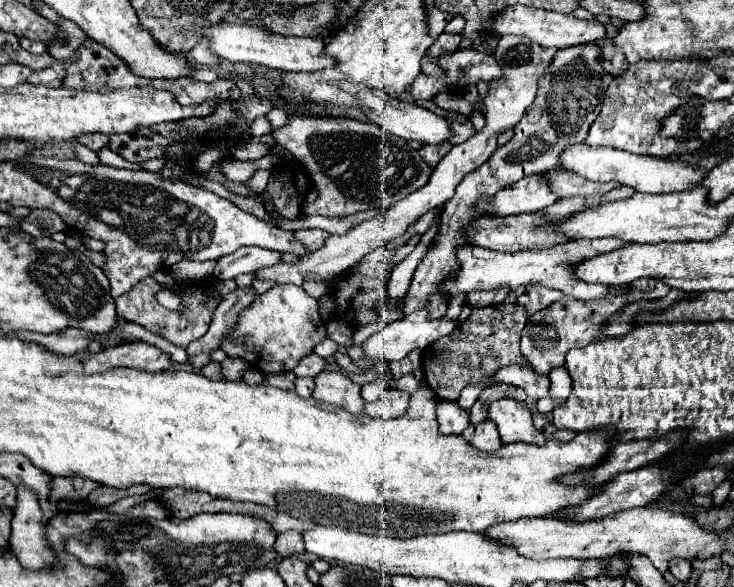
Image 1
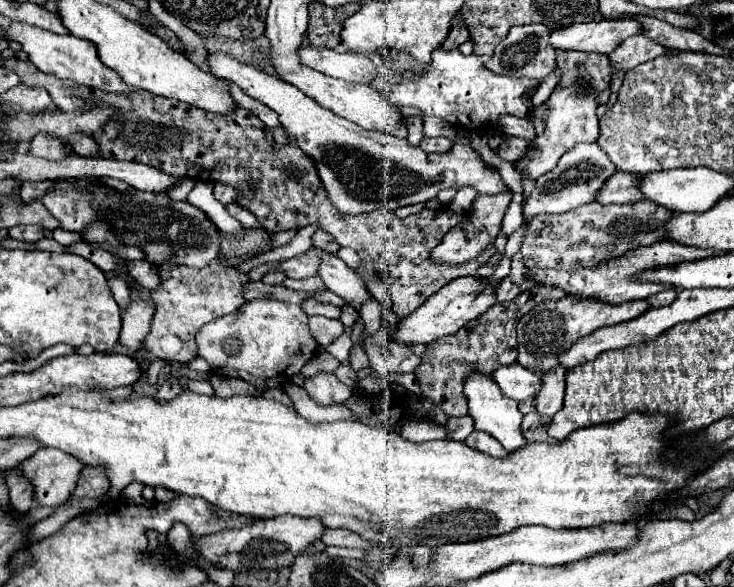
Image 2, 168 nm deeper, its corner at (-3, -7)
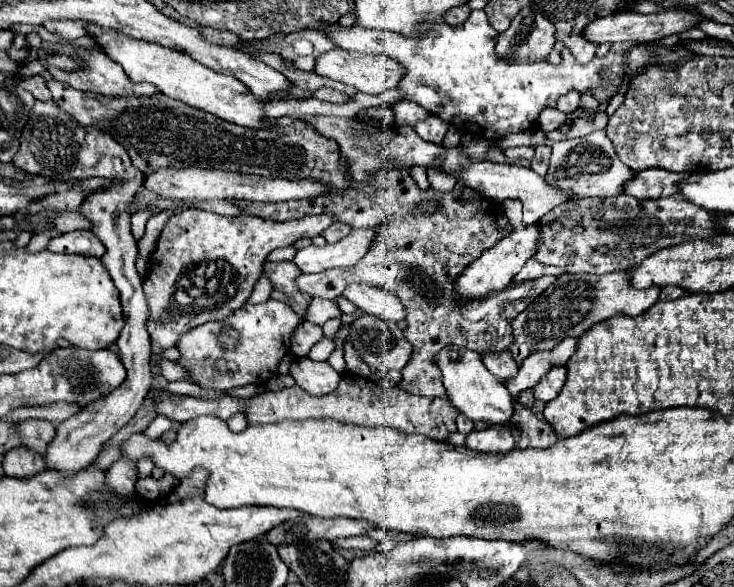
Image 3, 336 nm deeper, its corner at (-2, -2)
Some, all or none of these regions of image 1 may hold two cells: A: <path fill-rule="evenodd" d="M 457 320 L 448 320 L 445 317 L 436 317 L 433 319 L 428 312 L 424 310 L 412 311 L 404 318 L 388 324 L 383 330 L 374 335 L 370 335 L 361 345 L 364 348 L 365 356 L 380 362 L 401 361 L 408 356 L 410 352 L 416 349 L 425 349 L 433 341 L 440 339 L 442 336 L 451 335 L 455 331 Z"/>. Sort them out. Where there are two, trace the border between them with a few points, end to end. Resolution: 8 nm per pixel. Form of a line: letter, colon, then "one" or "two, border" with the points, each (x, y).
A: one

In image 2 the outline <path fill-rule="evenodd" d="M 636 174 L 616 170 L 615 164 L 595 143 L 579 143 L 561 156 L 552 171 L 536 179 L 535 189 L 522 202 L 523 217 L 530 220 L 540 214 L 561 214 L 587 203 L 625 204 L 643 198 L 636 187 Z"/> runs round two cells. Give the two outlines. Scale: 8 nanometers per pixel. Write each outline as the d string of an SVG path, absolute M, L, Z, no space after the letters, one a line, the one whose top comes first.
M579 143L561 156L552 171L536 179L535 189L522 202L523 217L530 220L540 214L561 214L595 200L607 179L616 172L615 164L595 143Z
M616 170L612 178L607 179L595 196L595 202L602 205L635 203L643 198L636 187L636 174Z

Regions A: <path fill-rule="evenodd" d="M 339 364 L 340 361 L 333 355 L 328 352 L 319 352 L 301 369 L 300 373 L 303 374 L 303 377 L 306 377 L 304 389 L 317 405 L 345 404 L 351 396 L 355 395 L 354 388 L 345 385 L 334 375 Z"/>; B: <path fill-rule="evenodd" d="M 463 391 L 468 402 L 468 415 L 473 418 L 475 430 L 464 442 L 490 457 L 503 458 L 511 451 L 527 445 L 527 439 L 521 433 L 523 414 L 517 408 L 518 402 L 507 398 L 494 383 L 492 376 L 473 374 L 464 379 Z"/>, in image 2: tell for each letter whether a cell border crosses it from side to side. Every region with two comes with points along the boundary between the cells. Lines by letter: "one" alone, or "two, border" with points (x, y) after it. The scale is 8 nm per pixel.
A: two, border (333, 373), (330, 371), (317, 372), (306, 378)
B: two, border (475, 430), (486, 431), (510, 451)

